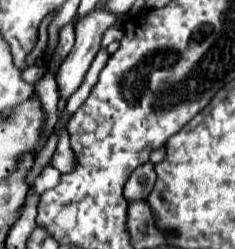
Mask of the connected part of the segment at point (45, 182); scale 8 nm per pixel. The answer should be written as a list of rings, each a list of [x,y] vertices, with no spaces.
[[[48,164],[48,166],[40,172],[40,176],[34,180],[34,188],[36,188],[36,192],[42,194],[42,192],[54,188],[54,186],[58,184],[60,176],[62,176],[62,172],[60,172],[58,168],[54,168],[52,164]]]

